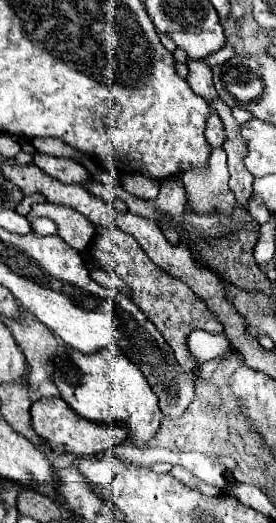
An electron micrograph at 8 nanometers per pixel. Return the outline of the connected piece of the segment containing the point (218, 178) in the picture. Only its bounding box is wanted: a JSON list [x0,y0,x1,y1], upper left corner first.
[181,148,229,214]

